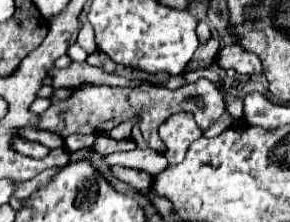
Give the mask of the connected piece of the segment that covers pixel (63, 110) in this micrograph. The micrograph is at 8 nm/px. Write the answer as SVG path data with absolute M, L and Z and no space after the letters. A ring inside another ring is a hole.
M200 78L198 82L186 84L178 90L168 90L168 88L146 84L146 82L138 88L114 88L114 86L92 86L92 84L82 86L78 90L60 88L60 90L54 90L54 94L50 96L50 102L52 102L50 108L38 116L40 130L50 130L62 138L70 134L110 132L116 124L124 120L132 120L134 116L140 116L140 120L134 124L132 140L138 144L138 148L152 148L156 152L164 152L164 142L158 136L158 126L166 120L166 116L176 112L176 106L180 106L180 110L190 110L196 116L196 122L202 130L206 130L226 110L222 94L206 78ZM194 98L200 98L204 102L204 108L198 108L196 102L192 102Z

